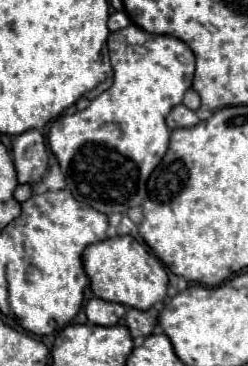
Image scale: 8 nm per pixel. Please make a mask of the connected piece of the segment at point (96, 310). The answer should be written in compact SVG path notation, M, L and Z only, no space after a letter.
M91 298L89 304L85 306L85 314L87 314L91 324L115 326L123 318L125 308L121 304L115 304L115 302L105 302L101 298Z

